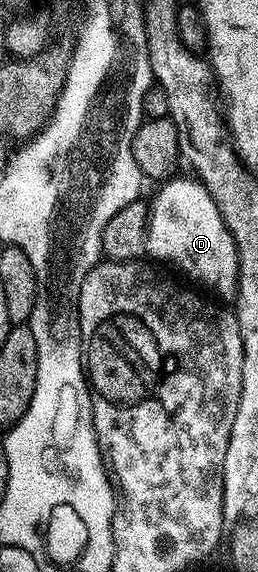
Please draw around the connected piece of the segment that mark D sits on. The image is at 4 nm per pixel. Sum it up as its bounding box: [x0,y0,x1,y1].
[144,176,238,300]

